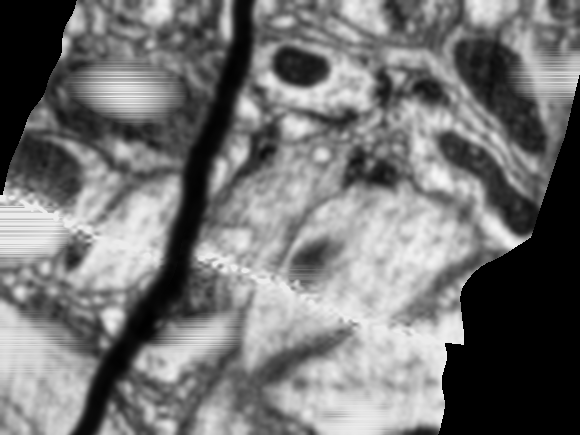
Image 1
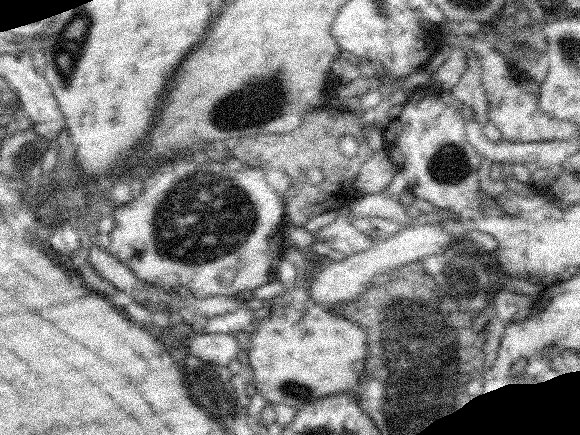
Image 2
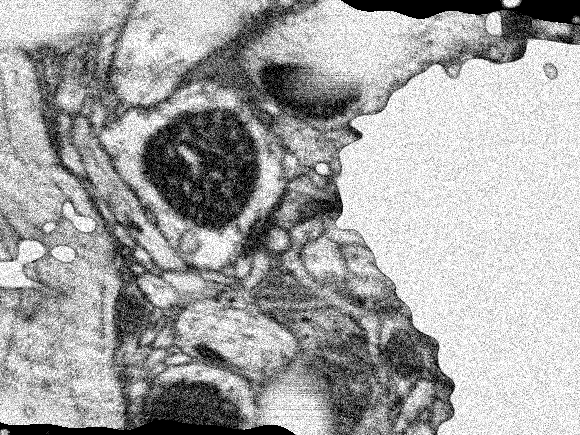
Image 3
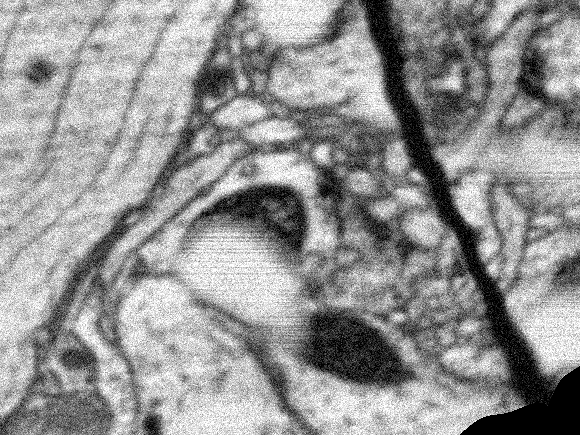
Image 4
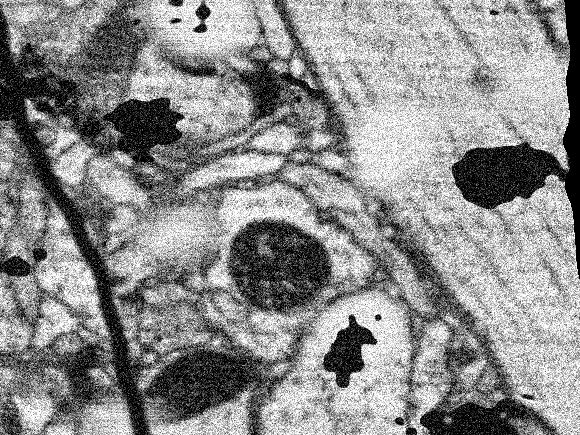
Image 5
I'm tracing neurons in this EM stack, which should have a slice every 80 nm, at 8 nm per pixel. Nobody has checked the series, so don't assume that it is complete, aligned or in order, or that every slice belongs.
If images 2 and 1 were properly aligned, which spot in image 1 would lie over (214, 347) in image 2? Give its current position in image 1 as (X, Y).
(117, 318)

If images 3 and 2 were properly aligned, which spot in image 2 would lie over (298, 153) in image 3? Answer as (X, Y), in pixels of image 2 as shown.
(280, 162)

